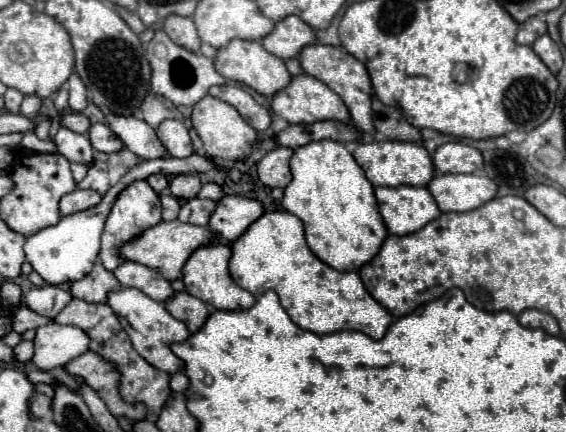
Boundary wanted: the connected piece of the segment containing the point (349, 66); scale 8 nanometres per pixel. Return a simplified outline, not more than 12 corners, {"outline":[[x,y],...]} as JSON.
{"outline":[[317,43],[301,67],[343,99],[359,131],[375,135],[371,77],[345,49]]}

